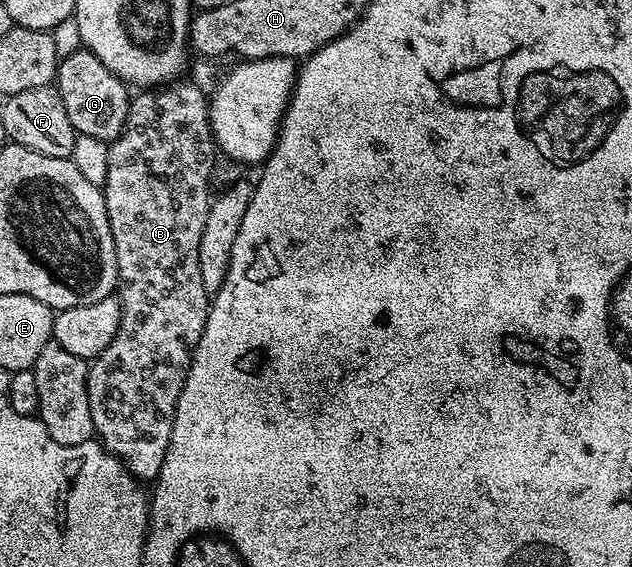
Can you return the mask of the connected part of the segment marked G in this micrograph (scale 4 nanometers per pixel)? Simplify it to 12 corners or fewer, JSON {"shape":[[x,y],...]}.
{"shape":[[82,47],[55,84],[78,134],[112,143],[129,114],[126,82]]}

